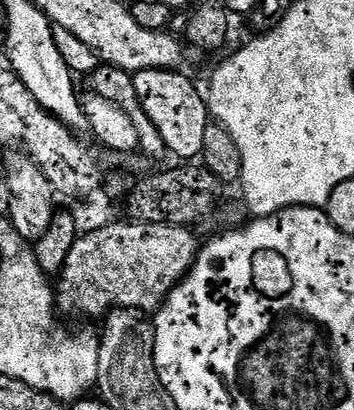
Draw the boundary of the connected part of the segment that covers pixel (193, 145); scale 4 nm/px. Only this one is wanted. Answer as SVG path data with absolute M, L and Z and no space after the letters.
M146 69L134 74L137 99L145 107L145 115L153 119L161 139L165 139L168 154L198 158L203 151L205 131L209 124L209 110L204 94L183 74L170 69Z

